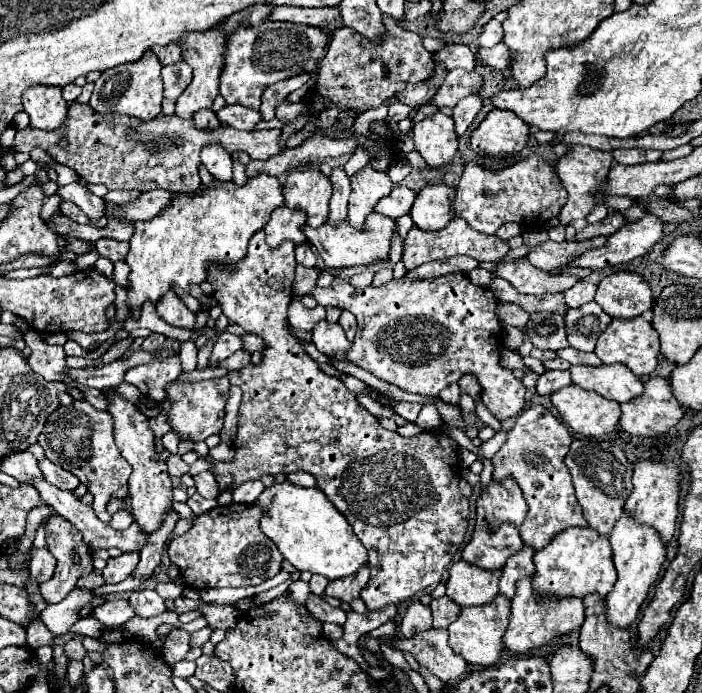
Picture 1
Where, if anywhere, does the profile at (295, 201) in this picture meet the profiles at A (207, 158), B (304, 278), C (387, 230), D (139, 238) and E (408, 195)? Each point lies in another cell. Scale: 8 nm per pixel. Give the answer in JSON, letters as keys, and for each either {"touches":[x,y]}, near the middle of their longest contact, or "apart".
{"A":"apart","B":"apart","C":{"touches":[316,228]},"D":{"touches":[282,193]},"E":"apart"}

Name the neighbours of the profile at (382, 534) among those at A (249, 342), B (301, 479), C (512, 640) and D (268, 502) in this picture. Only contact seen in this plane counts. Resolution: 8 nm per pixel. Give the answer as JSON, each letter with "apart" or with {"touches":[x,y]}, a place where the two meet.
{"A":{"touches":[261,338]},"B":{"touches":[305,472]},"C":"apart","D":{"touches":[347,522]}}

